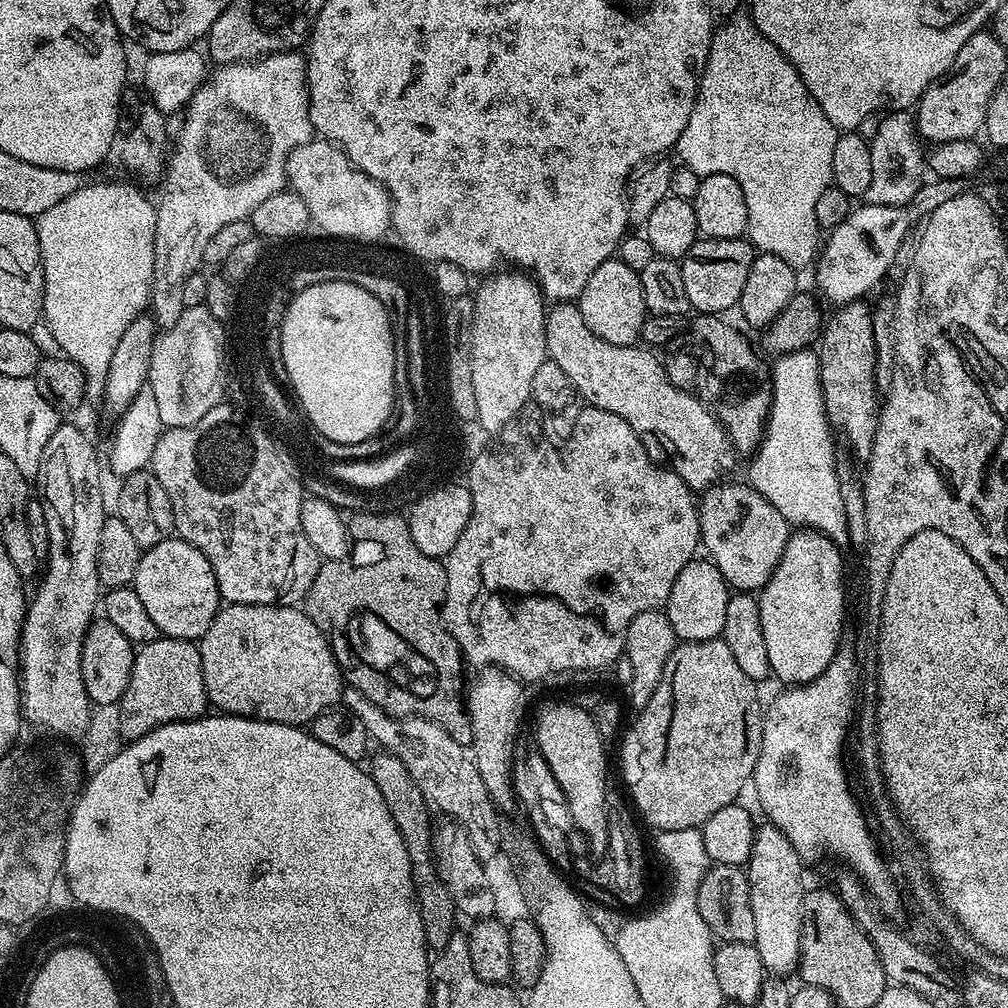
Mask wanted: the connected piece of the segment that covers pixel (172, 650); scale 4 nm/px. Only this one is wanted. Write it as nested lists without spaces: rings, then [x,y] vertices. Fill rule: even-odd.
[[[161,638],[139,645],[128,688],[120,700],[121,737],[131,742],[150,730],[179,720],[198,720],[209,711],[200,649],[191,640]]]

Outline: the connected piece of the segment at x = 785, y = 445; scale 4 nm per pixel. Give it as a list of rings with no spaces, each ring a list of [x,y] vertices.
[[[799,348],[796,352],[787,352],[784,356],[775,357],[770,364],[772,378],[772,406],[769,410],[768,421],[764,427],[763,440],[759,447],[756,448],[754,455],[751,457],[752,465],[748,468],[747,483],[758,494],[762,494],[762,498],[766,498],[774,506],[774,510],[778,510],[778,514],[782,514],[782,518],[786,518],[789,522],[795,521],[795,516],[804,516],[803,523],[807,527],[815,528],[824,536],[829,536],[835,544],[843,545],[848,538],[846,530],[846,510],[842,510],[842,494],[838,490],[838,478],[836,477],[836,457],[838,449],[832,445],[832,436],[834,440],[834,429],[828,422],[828,415],[824,409],[824,399],[822,398],[822,386],[820,385],[820,358],[815,351],[808,348]]]

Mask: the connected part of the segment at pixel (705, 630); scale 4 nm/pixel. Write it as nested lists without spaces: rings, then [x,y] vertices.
[[[694,558],[682,566],[682,574],[678,574],[678,578],[674,578],[674,586],[670,586],[670,598],[666,605],[670,626],[674,626],[677,641],[692,643],[721,639],[726,626],[726,602],[729,595],[727,582],[711,560]]]

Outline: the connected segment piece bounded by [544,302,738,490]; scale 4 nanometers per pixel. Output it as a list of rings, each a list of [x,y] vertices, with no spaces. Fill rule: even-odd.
[[[576,302],[553,303],[544,317],[544,329],[548,359],[562,366],[566,378],[570,378],[585,405],[610,410],[610,414],[618,414],[622,422],[630,422],[630,430],[637,432],[649,453],[656,458],[664,456],[663,463],[676,472],[678,478],[688,484],[689,489],[711,488],[713,484],[727,477],[724,475],[735,466],[738,459],[738,453],[729,440],[727,430],[699,395],[676,388],[674,382],[666,378],[661,357],[656,357],[659,355],[653,354],[644,346],[619,348],[598,338],[598,334],[594,334],[594,330],[586,326],[586,318],[582,318],[579,303]]]

